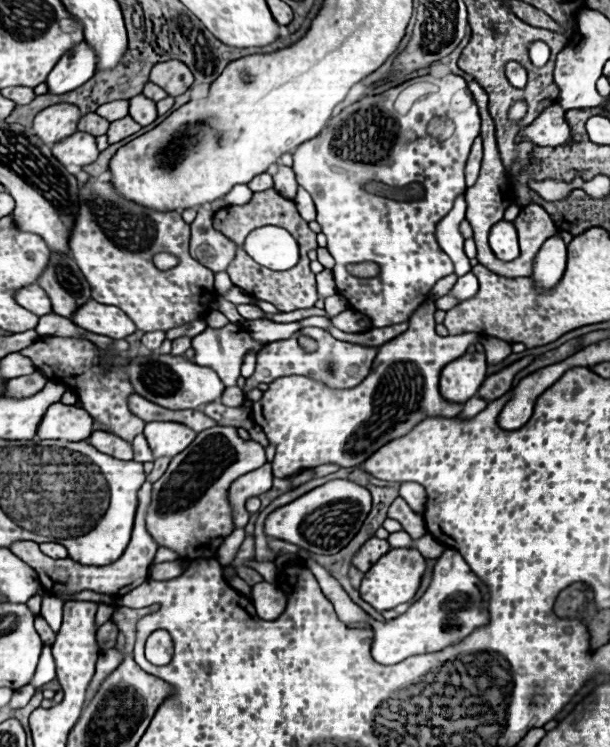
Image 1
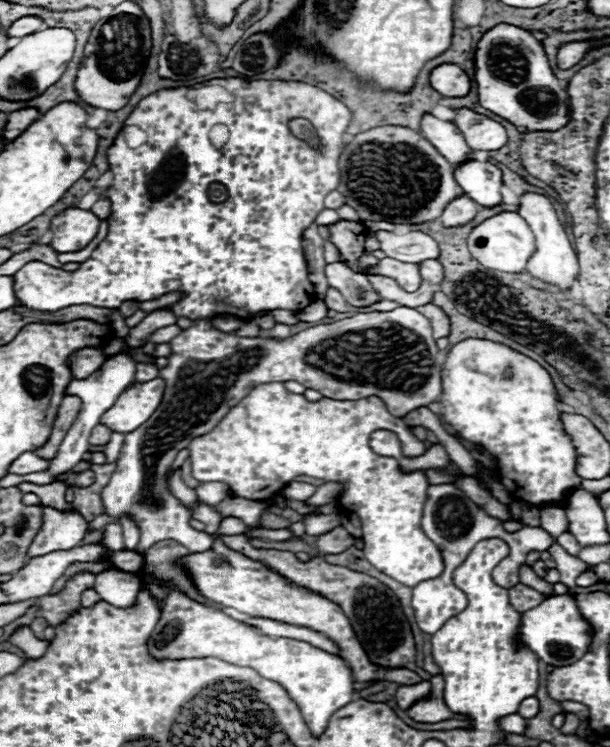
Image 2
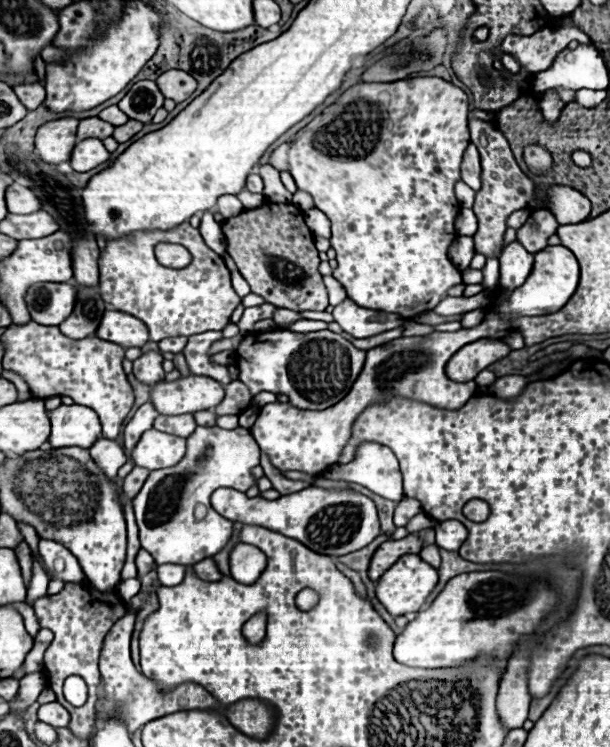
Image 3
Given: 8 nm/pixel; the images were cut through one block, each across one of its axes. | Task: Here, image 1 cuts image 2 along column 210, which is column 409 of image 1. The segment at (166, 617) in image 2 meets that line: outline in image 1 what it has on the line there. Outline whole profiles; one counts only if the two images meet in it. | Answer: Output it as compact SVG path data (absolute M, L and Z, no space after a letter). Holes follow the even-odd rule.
M448 548L436 560L428 590L418 602L414 602L408 608L408 612L388 622L376 622L376 620L372 622L374 628L372 658L378 664L392 666L410 656L440 652L450 644L458 644L458 640L464 640L470 632L488 624L490 618L488 602L490 602L488 586L470 570L470 566L456 550ZM480 584L482 584L482 596L480 596ZM474 608L476 612L460 612L460 610L474 610Z

